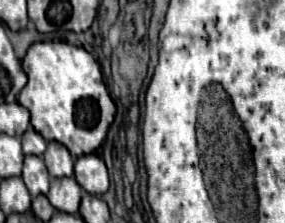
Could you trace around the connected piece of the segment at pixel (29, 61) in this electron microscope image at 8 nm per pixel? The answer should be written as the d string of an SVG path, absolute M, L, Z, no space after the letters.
M51 40L51 42L31 44L31 48L27 50L21 64L23 64L23 70L29 78L29 82L19 92L19 104L31 112L31 126L47 142L57 140L63 146L67 146L67 150L75 158L83 156L83 154L93 154L105 140L105 134L115 116L115 102L111 100L111 96L103 84L103 74L101 74L99 62L81 46L71 46L61 40Z

